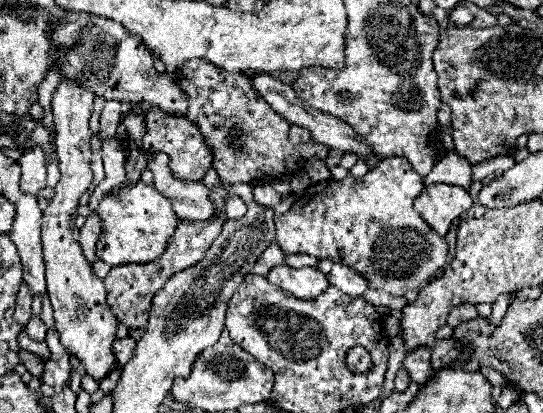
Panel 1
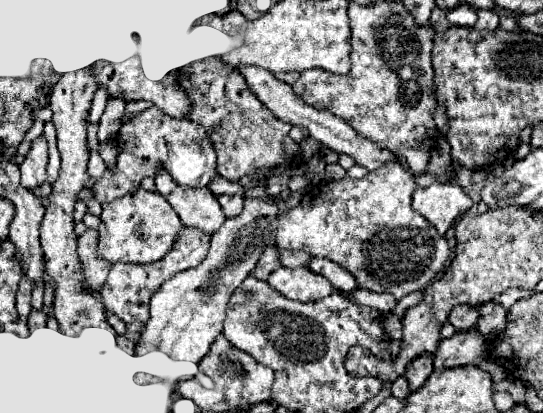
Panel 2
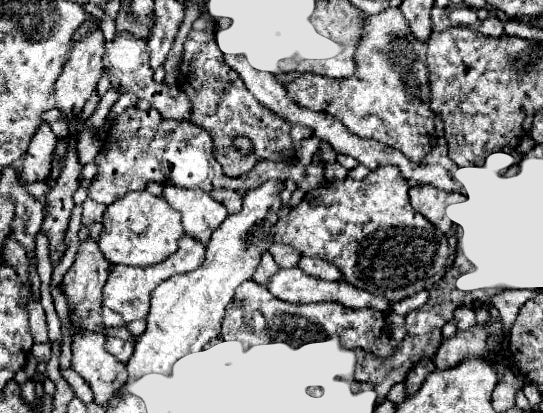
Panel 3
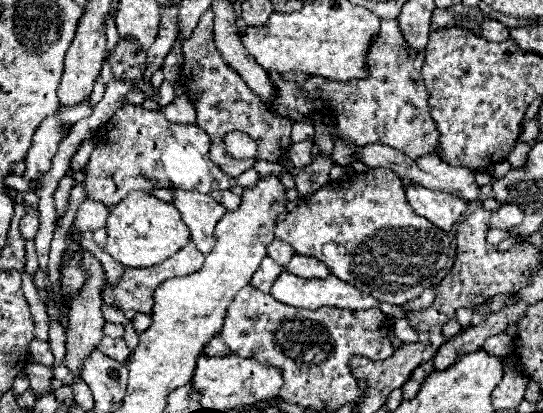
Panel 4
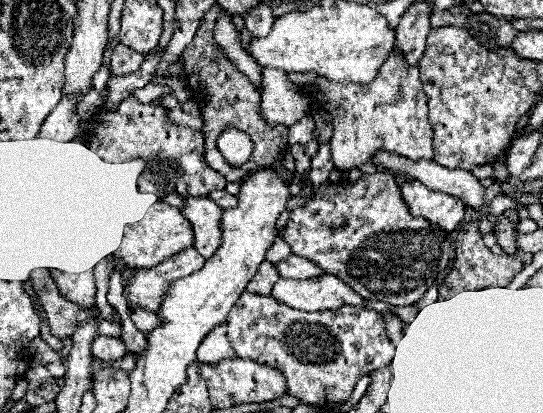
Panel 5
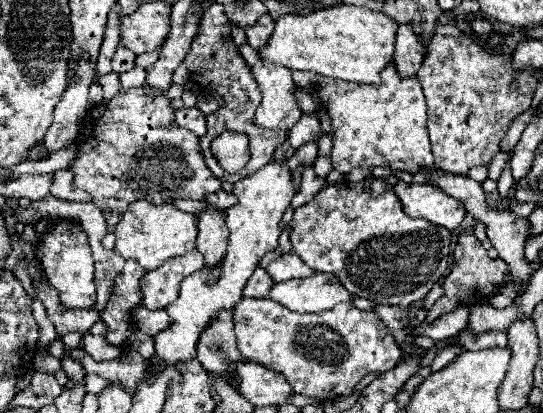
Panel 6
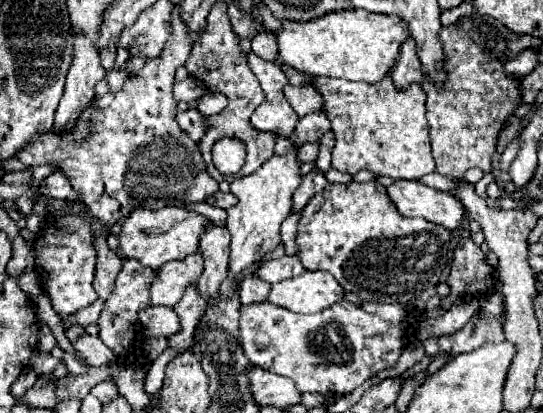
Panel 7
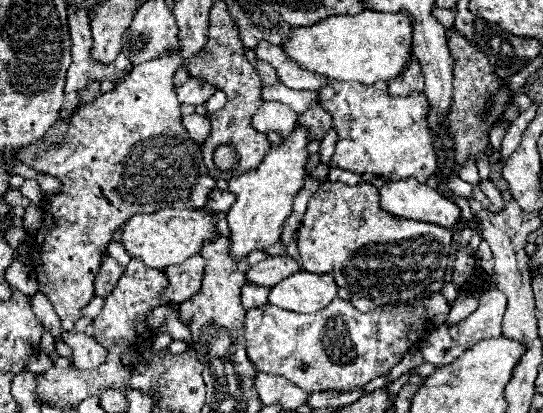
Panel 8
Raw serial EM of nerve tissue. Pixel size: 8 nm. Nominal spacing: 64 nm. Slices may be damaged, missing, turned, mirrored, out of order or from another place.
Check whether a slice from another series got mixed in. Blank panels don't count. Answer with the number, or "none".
none

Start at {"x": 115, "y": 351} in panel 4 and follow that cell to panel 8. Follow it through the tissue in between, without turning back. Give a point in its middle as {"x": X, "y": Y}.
{"x": 87, "y": 354}

